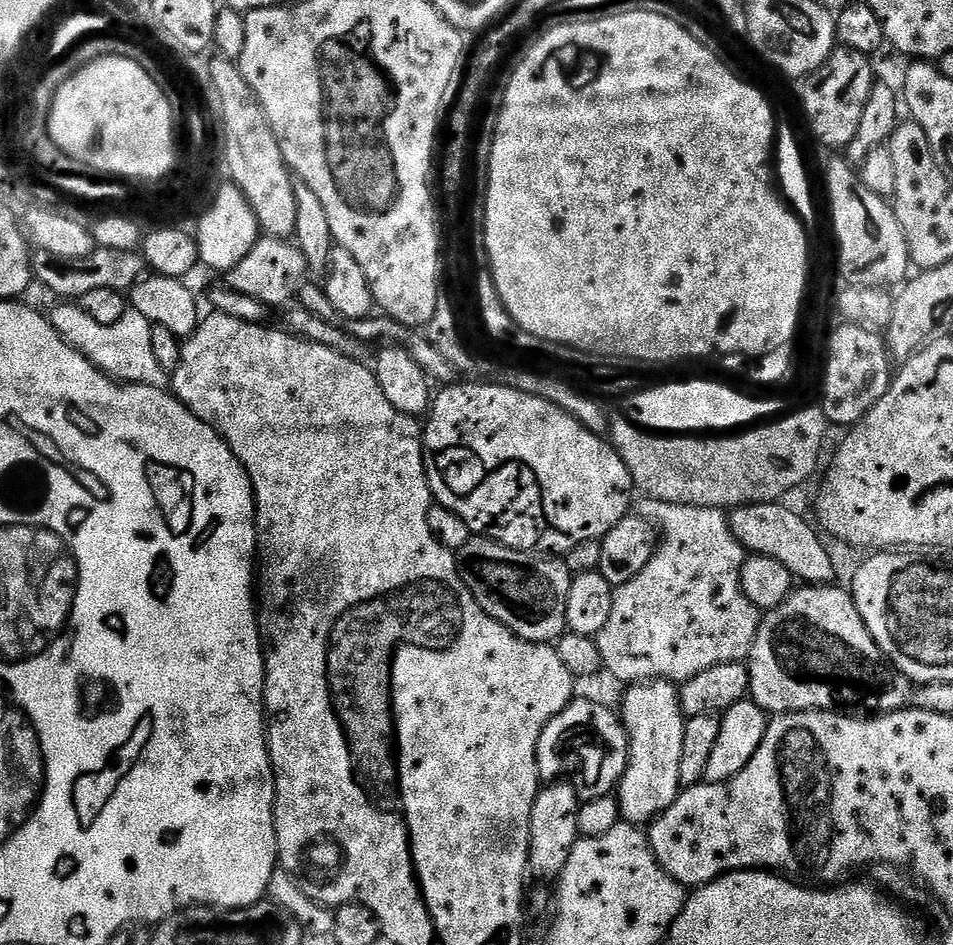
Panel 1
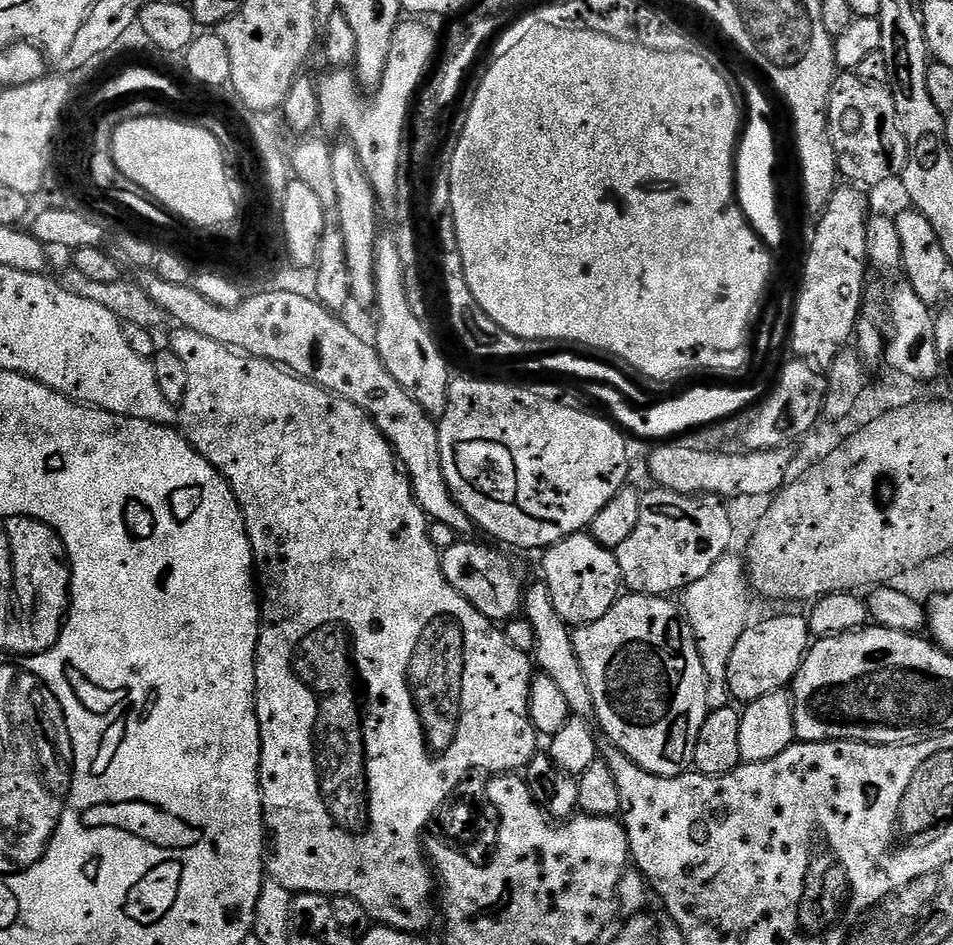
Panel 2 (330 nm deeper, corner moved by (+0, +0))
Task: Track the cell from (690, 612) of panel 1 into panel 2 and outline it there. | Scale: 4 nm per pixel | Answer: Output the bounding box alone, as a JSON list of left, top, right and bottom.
[682,554,750,712]

